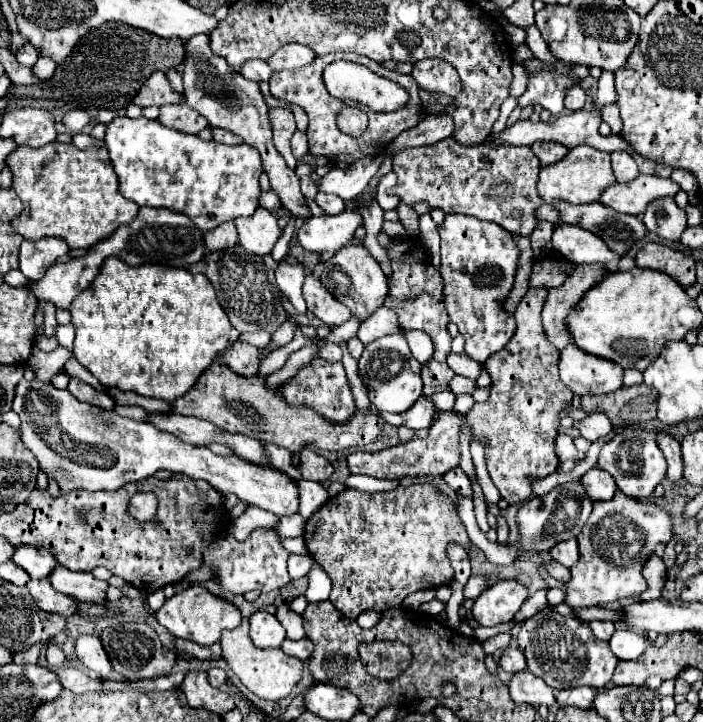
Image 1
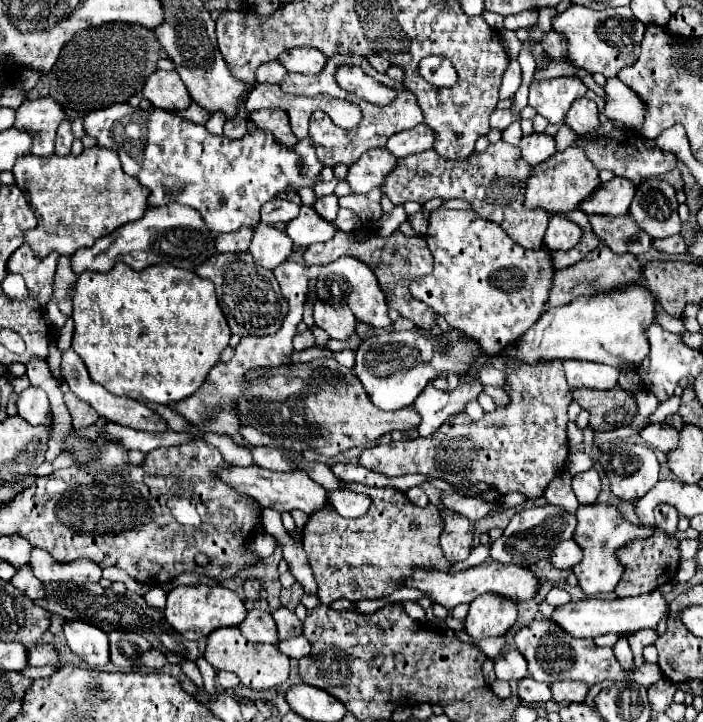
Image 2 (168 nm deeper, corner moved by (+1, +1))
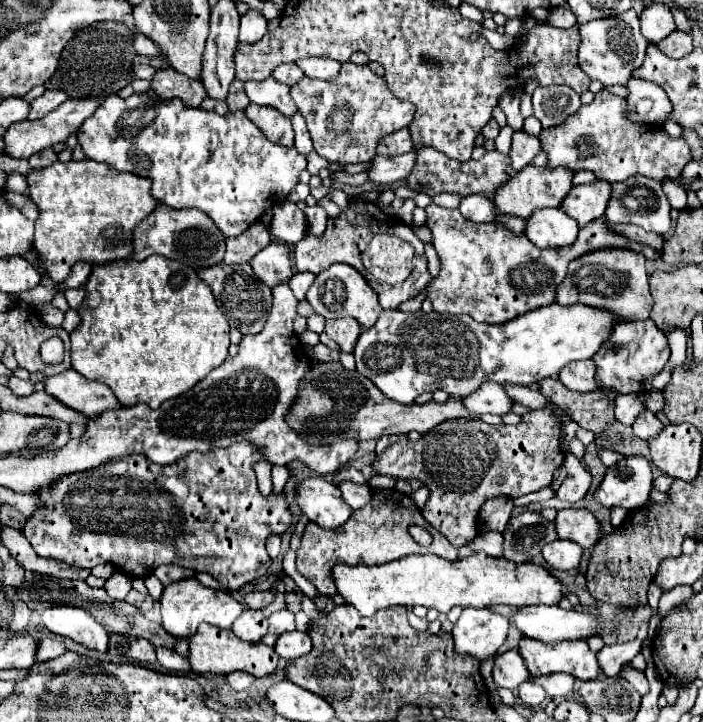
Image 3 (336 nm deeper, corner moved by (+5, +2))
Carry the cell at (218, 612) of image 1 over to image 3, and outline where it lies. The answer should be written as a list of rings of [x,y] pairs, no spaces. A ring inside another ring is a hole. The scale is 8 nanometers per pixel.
[[[195,577],[181,579],[181,581],[167,585],[159,603],[161,603],[163,629],[173,637],[185,637],[185,639],[195,635],[197,625],[203,621],[207,621],[219,629],[229,629],[233,625],[233,621],[243,613],[243,605],[239,601],[235,601],[229,593],[209,589],[209,587],[201,585]]]

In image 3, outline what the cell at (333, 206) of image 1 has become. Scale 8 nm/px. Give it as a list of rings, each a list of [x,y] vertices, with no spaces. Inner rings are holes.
[[[313,205],[313,207],[305,209],[305,215],[307,215],[307,233],[315,235],[315,237],[323,235],[323,231],[327,227],[327,219],[329,219],[329,215],[325,213],[325,209]]]

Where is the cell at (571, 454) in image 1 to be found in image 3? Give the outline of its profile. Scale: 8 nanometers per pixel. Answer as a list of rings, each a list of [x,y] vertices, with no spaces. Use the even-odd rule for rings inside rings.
[[[631,455],[607,469],[595,499],[605,507],[639,509],[649,499],[651,483],[651,463],[645,457]]]

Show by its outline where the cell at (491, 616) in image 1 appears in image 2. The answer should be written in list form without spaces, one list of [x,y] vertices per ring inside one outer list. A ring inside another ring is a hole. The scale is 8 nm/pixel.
[[[479,596],[471,602],[465,628],[473,638],[481,640],[505,634],[513,626],[515,618],[517,604],[513,600],[503,600],[503,596]]]

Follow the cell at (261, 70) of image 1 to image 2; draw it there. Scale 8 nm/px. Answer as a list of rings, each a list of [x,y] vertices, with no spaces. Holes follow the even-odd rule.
[[[275,60],[275,62],[269,62],[269,64],[261,64],[257,70],[255,70],[255,78],[257,82],[269,82],[269,84],[279,84],[283,82],[287,70]]]

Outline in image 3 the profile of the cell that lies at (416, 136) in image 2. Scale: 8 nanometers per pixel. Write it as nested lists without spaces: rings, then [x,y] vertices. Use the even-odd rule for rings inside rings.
[[[401,129],[401,131],[395,131],[387,137],[383,137],[379,141],[379,147],[377,147],[377,155],[403,155],[403,153],[409,153],[413,151],[413,143],[411,143],[411,135],[407,129]]]

